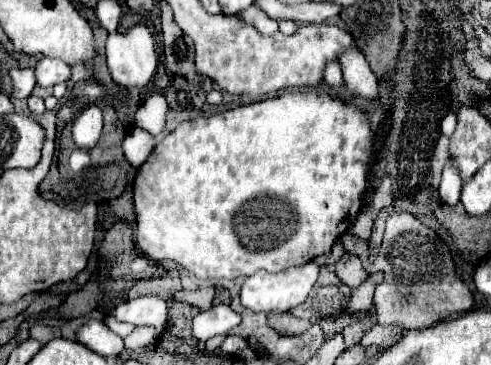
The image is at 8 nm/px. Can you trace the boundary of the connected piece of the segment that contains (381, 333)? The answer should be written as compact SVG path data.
M375 324L371 330L367 330L361 338L361 344L365 348L369 346L379 346L379 348L389 348L391 344L395 344L404 329L401 326L381 326L381 324Z

